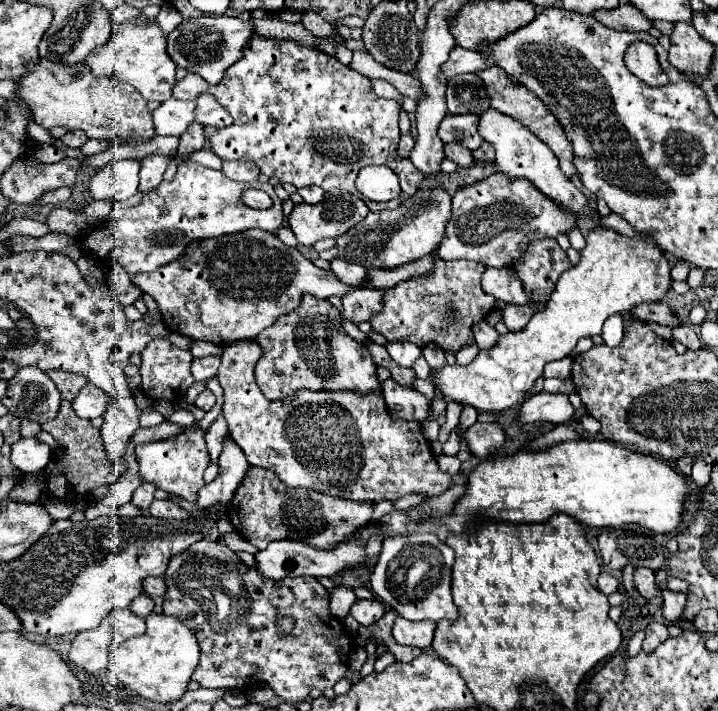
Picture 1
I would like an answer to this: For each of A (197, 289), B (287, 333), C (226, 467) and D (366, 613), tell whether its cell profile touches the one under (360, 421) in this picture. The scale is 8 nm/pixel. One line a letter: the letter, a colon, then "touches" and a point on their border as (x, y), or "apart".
A: touches (238, 340)
B: touches (302, 387)
C: touches (241, 449)
D: apart

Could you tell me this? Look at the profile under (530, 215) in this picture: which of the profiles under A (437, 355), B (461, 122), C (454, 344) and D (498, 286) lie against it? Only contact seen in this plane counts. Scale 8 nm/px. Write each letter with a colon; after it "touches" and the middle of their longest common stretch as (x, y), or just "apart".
A: apart
B: apart
C: touches (464, 259)
D: touches (498, 267)

